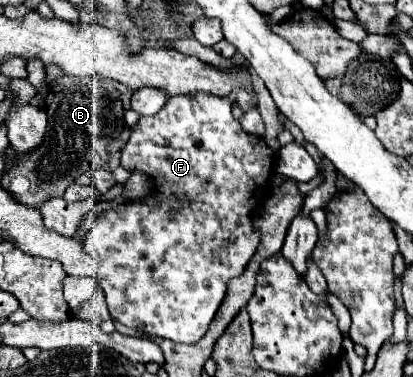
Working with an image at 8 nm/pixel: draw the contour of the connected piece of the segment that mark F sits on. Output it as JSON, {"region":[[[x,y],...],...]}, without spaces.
{"region":[[[193,93],[193,95],[170,97],[158,113],[151,115],[151,117],[141,117],[139,119],[139,123],[133,127],[133,133],[131,133],[129,141],[125,143],[125,147],[121,151],[121,167],[131,171],[131,173],[139,171],[139,173],[149,175],[153,179],[153,183],[155,183],[155,193],[159,195],[161,205],[159,207],[147,207],[145,203],[130,201],[99,213],[93,227],[91,227],[91,231],[85,237],[83,247],[85,247],[87,253],[97,253],[101,257],[101,267],[99,267],[99,273],[97,273],[97,281],[105,291],[111,317],[115,321],[123,323],[125,327],[137,329],[137,331],[153,335],[153,337],[165,337],[165,339],[171,339],[171,341],[177,341],[177,343],[189,343],[189,345],[197,343],[201,337],[205,337],[205,333],[209,329],[209,323],[213,321],[213,317],[215,317],[215,313],[217,313],[217,309],[219,309],[219,305],[223,301],[223,295],[227,291],[227,281],[243,273],[247,261],[251,259],[251,255],[255,253],[255,249],[259,245],[259,233],[251,225],[251,215],[255,211],[257,201],[261,199],[261,189],[269,187],[269,175],[273,173],[273,157],[275,157],[275,153],[273,153],[273,149],[269,149],[269,145],[263,139],[243,131],[243,127],[231,115],[231,103],[233,101],[229,97],[215,97],[211,93]]]}

